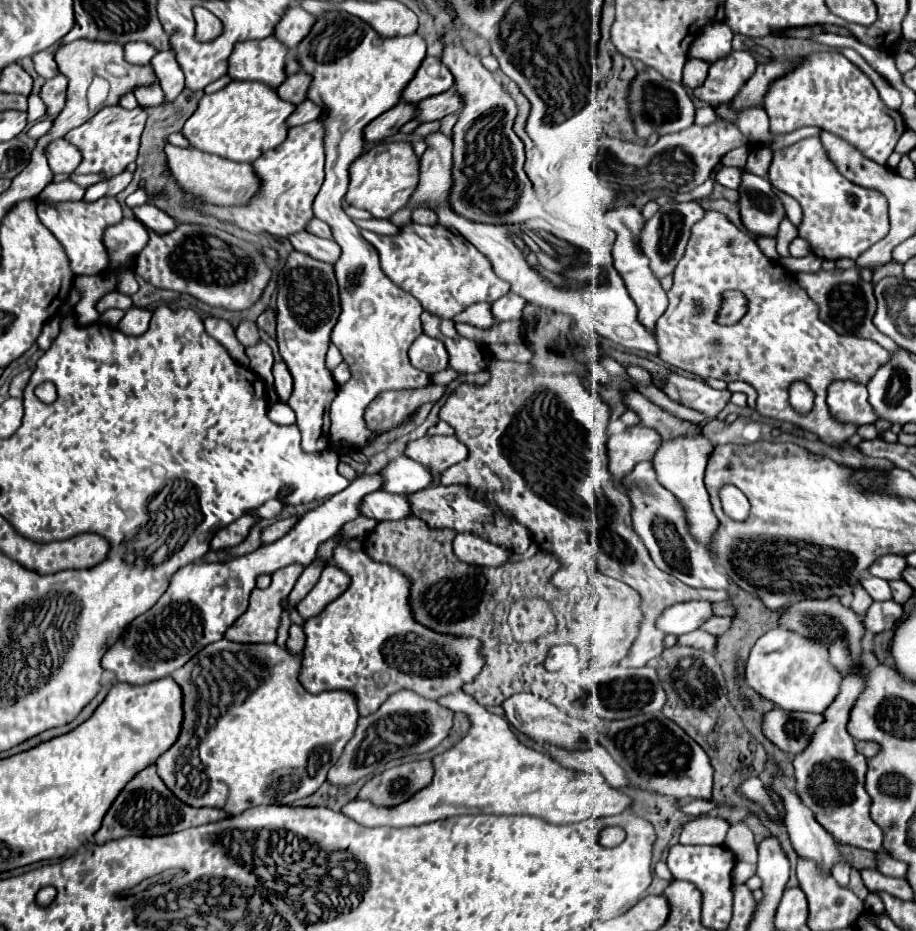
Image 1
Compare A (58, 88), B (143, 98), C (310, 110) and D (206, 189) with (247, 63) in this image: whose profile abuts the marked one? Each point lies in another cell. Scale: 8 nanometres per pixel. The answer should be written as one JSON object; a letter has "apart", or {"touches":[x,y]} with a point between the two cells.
{"A":"apart","B":"apart","C":"apart","D":"apart"}

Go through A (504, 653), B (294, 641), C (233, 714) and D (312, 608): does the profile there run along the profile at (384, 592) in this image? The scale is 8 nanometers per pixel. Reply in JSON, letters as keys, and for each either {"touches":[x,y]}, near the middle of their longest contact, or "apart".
{"A":{"touches":[423,624]},"B":{"touches":[304,640]},"C":{"touches":[325,690]},"D":{"touches":[333,600]}}

